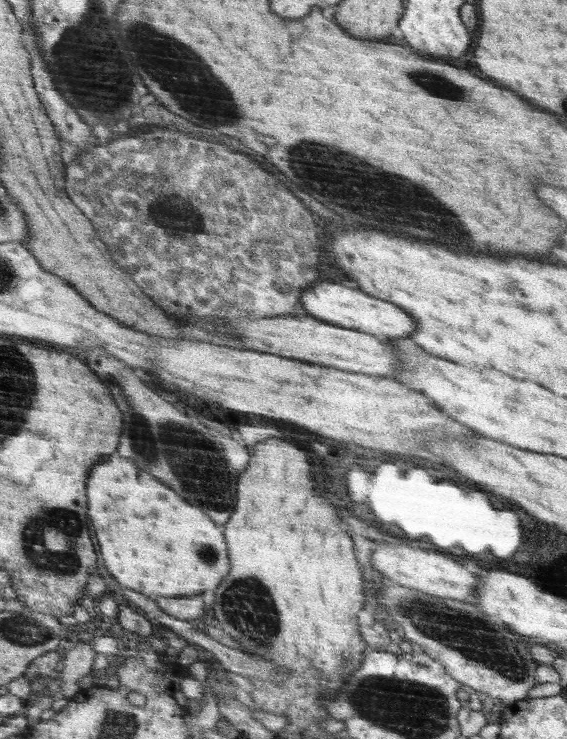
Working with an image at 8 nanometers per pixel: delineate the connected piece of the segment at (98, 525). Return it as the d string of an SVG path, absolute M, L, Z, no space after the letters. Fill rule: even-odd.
M118 454L116 456L108 456L108 460L100 460L98 466L92 470L92 476L88 476L88 512L92 512L92 522L94 522L94 528L96 528L96 540L98 540L98 546L100 550L104 552L104 564L108 568L108 572L116 578L116 582L120 580L120 584L124 584L126 588L132 588L136 592L141 592L150 598L156 597L181 597L190 595L200 595L205 590L216 591L216 586L219 586L222 582L222 578L228 574L230 570L231 562L228 562L228 553L226 552L226 543L224 542L224 536L222 536L222 530L198 508L190 506L188 502L184 502L174 490L170 490L168 486L160 484L154 476L142 472L136 464L132 464L128 458L120 458Z

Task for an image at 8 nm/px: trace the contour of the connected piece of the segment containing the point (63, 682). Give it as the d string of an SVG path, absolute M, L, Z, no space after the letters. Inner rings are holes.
M78 643L64 658L63 671L57 687L66 699L78 696L80 691L79 681L84 679L92 670L96 651L90 643Z

